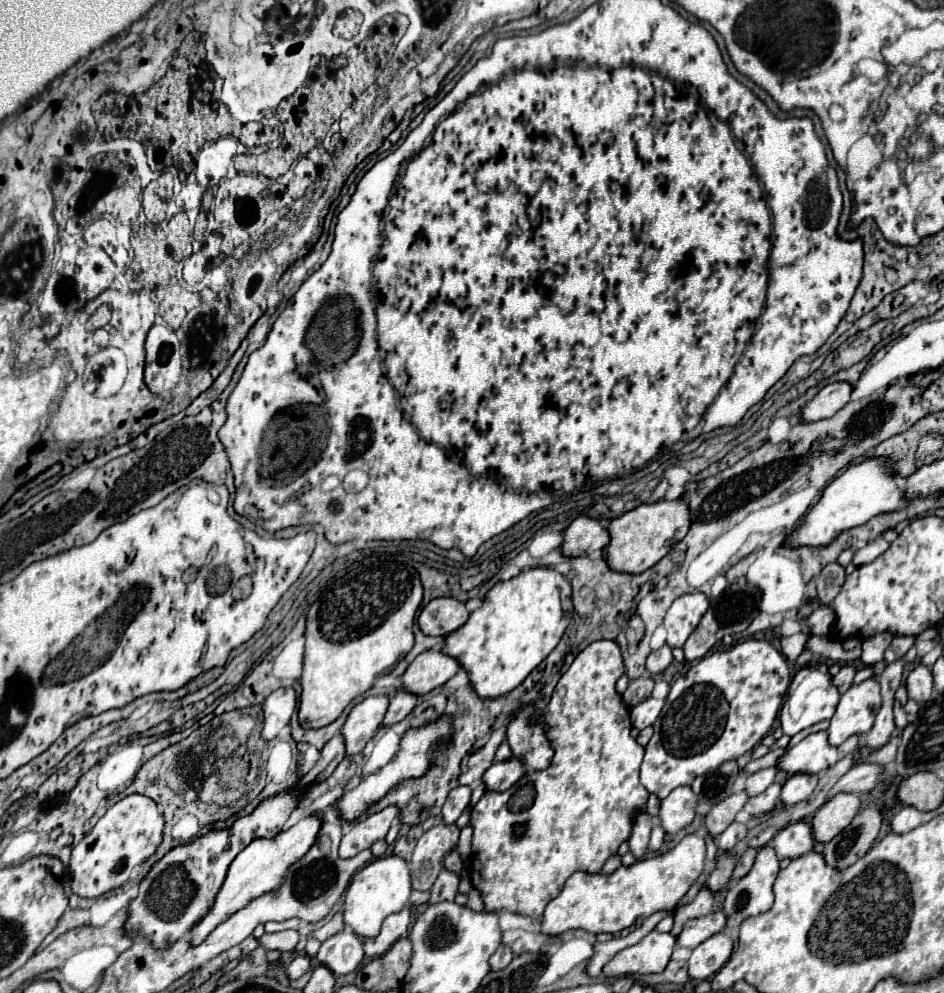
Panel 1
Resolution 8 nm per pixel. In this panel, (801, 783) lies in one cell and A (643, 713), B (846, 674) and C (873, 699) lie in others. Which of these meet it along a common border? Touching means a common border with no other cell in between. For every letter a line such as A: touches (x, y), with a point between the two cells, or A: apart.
A: apart
B: apart
C: apart

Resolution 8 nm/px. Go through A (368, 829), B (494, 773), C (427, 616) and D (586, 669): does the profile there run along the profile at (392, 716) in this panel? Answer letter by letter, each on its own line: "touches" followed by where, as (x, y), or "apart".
A: apart
B: apart
C: apart
D: apart

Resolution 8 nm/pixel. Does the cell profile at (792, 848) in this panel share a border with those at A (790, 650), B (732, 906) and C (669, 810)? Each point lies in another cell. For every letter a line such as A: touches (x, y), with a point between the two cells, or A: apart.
A: apart
B: touches (774, 851)
C: apart

